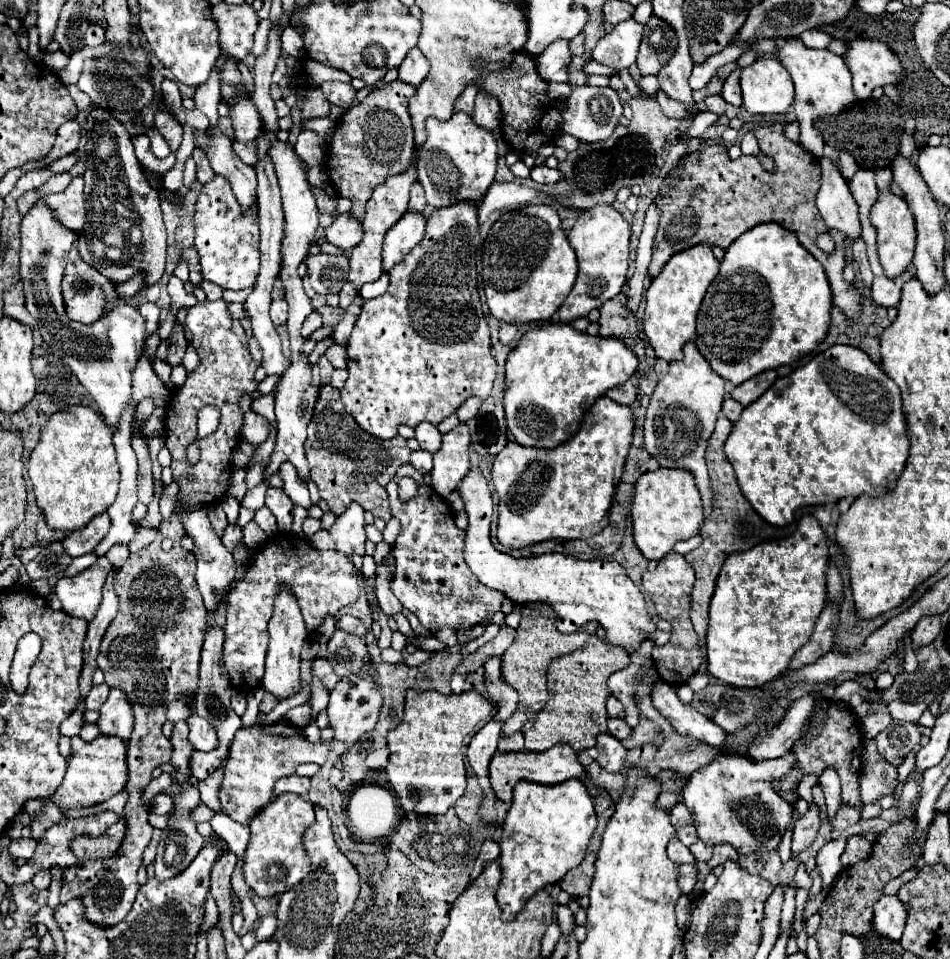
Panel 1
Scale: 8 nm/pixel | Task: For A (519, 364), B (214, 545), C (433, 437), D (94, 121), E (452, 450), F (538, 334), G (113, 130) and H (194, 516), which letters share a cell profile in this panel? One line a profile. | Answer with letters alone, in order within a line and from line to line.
A F
B H
C
D G
E

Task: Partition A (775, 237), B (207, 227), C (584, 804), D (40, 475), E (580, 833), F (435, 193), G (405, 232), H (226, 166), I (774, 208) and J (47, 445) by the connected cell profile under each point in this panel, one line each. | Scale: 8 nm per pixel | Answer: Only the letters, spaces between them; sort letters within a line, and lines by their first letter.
A
B
C E
D J
F
G
H
I

